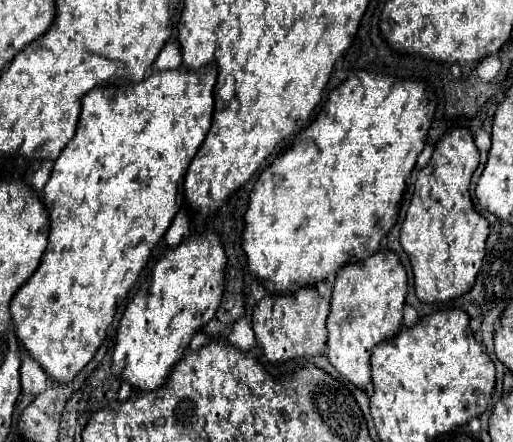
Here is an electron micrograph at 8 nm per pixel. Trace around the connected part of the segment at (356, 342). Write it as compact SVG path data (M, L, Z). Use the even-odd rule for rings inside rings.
M386 248L364 262L344 266L336 274L328 316L326 356L340 376L350 380L360 390L366 390L370 384L370 356L374 346L394 338L394 334L402 328L406 290L406 270L402 268L398 256Z

